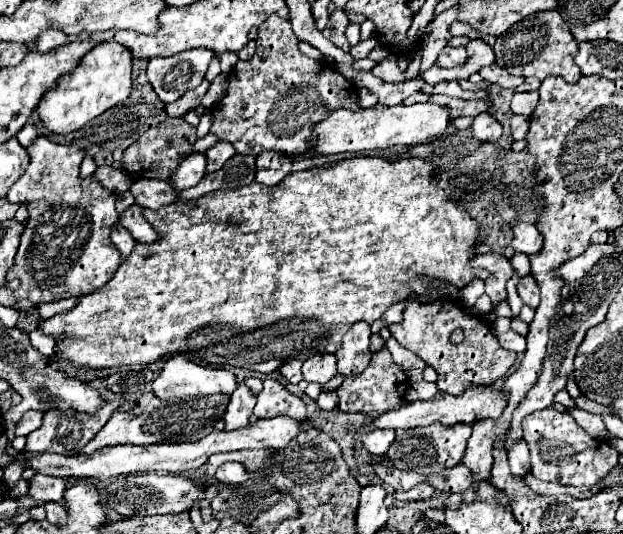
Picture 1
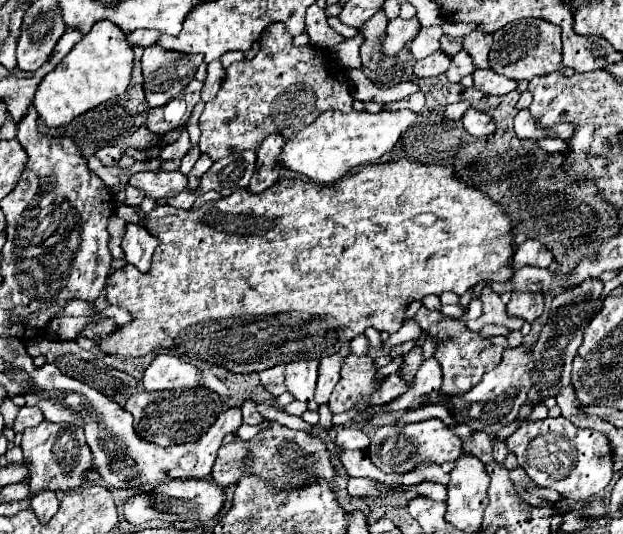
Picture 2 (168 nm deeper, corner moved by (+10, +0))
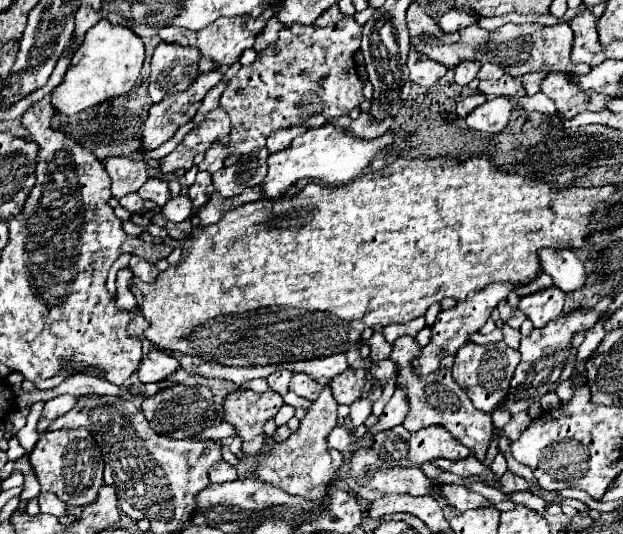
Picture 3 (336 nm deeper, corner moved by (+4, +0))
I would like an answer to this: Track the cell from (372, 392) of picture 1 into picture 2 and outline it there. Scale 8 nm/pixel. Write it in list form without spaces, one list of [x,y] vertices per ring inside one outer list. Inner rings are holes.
[[[351,354],[341,368],[341,380],[331,392],[329,410],[337,414],[355,408],[361,400],[369,402],[383,384],[383,380],[377,380],[377,372],[379,368],[375,368],[371,356]]]

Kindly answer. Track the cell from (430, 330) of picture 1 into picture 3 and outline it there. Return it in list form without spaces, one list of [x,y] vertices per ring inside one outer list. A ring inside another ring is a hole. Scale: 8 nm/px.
[[[505,342],[497,344],[463,344],[455,354],[453,378],[459,380],[459,386],[467,392],[473,406],[483,412],[493,412],[507,398],[507,386],[511,384],[511,376],[519,364],[519,352],[509,348]]]

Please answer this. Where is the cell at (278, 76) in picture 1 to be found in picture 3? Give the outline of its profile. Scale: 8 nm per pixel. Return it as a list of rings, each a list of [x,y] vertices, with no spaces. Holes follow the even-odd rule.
[[[343,18],[337,24],[329,24],[325,28],[315,28],[315,26],[301,26],[293,24],[285,30],[281,30],[279,40],[265,48],[257,60],[241,68],[235,78],[229,80],[223,96],[221,96],[221,108],[229,114],[231,118],[231,140],[229,144],[213,144],[207,152],[203,162],[199,164],[199,170],[205,170],[209,174],[217,172],[223,168],[223,162],[229,156],[241,156],[249,154],[253,150],[265,148],[267,136],[277,130],[277,128],[287,128],[287,126],[305,126],[305,128],[317,128],[323,126],[329,118],[335,116],[345,116],[353,108],[357,108],[365,98],[363,98],[363,82],[357,76],[355,68],[355,52],[361,45],[361,26],[351,18]]]

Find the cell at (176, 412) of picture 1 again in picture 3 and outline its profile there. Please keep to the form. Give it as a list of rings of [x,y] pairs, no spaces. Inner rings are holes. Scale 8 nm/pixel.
[[[173,384],[171,388],[165,388],[157,392],[155,396],[149,396],[143,400],[145,418],[149,420],[149,426],[167,438],[193,438],[201,430],[205,430],[211,424],[217,424],[217,410],[213,394],[207,386],[187,386],[187,384]]]

